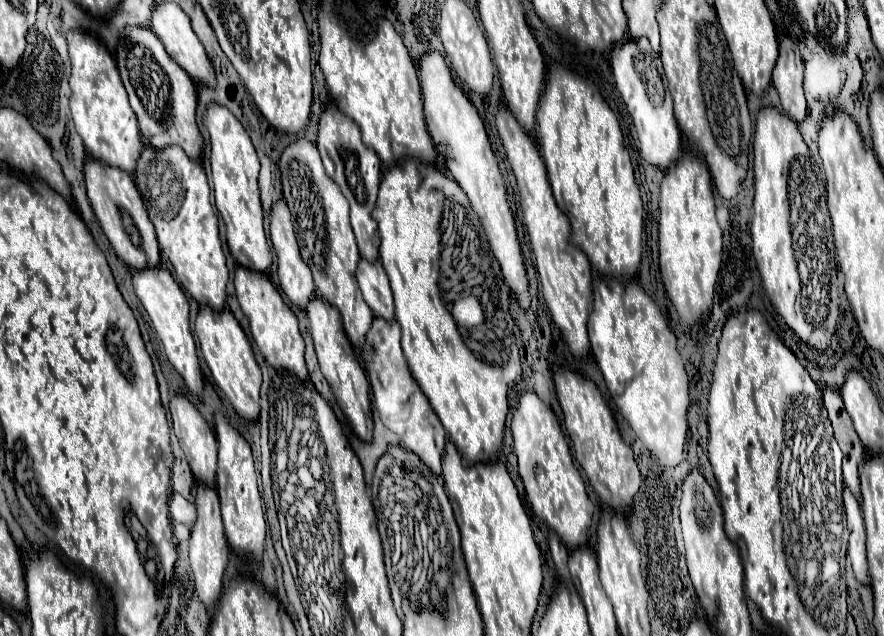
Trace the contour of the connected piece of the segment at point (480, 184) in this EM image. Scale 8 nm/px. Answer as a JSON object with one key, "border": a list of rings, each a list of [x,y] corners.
{"border":[[[428,53],[418,61],[418,73],[420,73],[420,85],[422,85],[422,99],[424,99],[424,113],[428,131],[438,147],[438,151],[446,159],[446,167],[456,179],[456,183],[462,187],[466,197],[470,199],[472,209],[478,213],[482,229],[488,237],[488,243],[492,247],[492,253],[496,261],[500,263],[504,283],[510,287],[510,291],[516,297],[516,303],[526,309],[530,305],[530,293],[528,293],[528,279],[526,269],[522,261],[522,249],[518,243],[514,217],[506,199],[506,185],[498,167],[498,161],[494,157],[488,133],[484,129],[484,123],[476,111],[476,107],[468,101],[464,91],[452,81],[450,69],[440,53]]]}

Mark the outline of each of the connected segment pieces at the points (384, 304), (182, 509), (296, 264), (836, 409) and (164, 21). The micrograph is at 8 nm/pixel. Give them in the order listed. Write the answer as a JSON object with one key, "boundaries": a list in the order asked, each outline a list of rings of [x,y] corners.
{"boundaries":[[[[360,259],[356,277],[358,277],[360,291],[364,295],[364,301],[372,309],[374,317],[392,321],[394,319],[394,301],[392,301],[390,283],[388,283],[382,263],[380,261],[370,263],[366,259]]],[[[172,493],[170,515],[172,515],[174,521],[192,527],[194,521],[196,521],[196,505],[192,501],[188,501],[186,497],[182,497],[180,493]]],[[[278,201],[270,215],[270,237],[278,255],[278,279],[284,295],[300,309],[306,309],[314,295],[310,267],[302,261],[294,235],[292,215],[286,201]]],[[[826,389],[822,391],[824,407],[828,411],[828,419],[834,427],[834,437],[844,453],[842,457],[842,477],[844,487],[852,491],[852,495],[860,501],[860,481],[858,481],[858,465],[864,461],[864,447],[852,427],[852,421],[844,409],[842,397],[838,391]]],[[[162,1],[160,5],[156,5],[154,13],[152,13],[152,23],[150,23],[150,29],[162,39],[164,47],[166,47],[166,53],[196,81],[196,83],[202,83],[206,87],[214,87],[216,83],[216,77],[214,77],[214,71],[212,71],[212,63],[204,51],[204,45],[200,43],[200,39],[196,37],[196,33],[192,31],[192,25],[190,25],[190,19],[188,15],[176,5],[176,3],[168,3],[168,1]]]]}

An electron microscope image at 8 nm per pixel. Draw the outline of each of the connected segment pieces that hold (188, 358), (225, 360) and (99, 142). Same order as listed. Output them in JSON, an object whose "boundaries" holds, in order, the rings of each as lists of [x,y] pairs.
{"boundaries":[[[[148,267],[148,269],[140,269],[140,271],[132,271],[132,281],[134,281],[134,291],[140,299],[140,303],[144,305],[146,313],[152,319],[152,325],[164,345],[166,357],[172,363],[172,367],[182,375],[188,391],[202,399],[202,371],[198,365],[198,355],[196,355],[196,345],[190,333],[190,319],[188,319],[188,301],[186,295],[182,293],[180,285],[174,281],[174,277],[170,275],[168,269],[164,267]]],[[[200,307],[194,329],[196,329],[198,343],[200,343],[200,351],[204,355],[206,365],[210,367],[210,373],[212,373],[216,385],[222,389],[222,393],[228,397],[228,401],[232,403],[234,411],[240,417],[254,421],[260,415],[262,373],[260,373],[260,367],[254,359],[250,341],[246,339],[242,327],[238,325],[238,321],[230,313],[230,309],[216,313],[210,307]]],[[[82,31],[68,33],[68,51],[72,61],[70,111],[88,155],[112,167],[124,169],[126,173],[134,173],[136,161],[144,149],[144,139],[138,131],[136,115],[132,115],[132,107],[112,55],[96,37]]]]}

